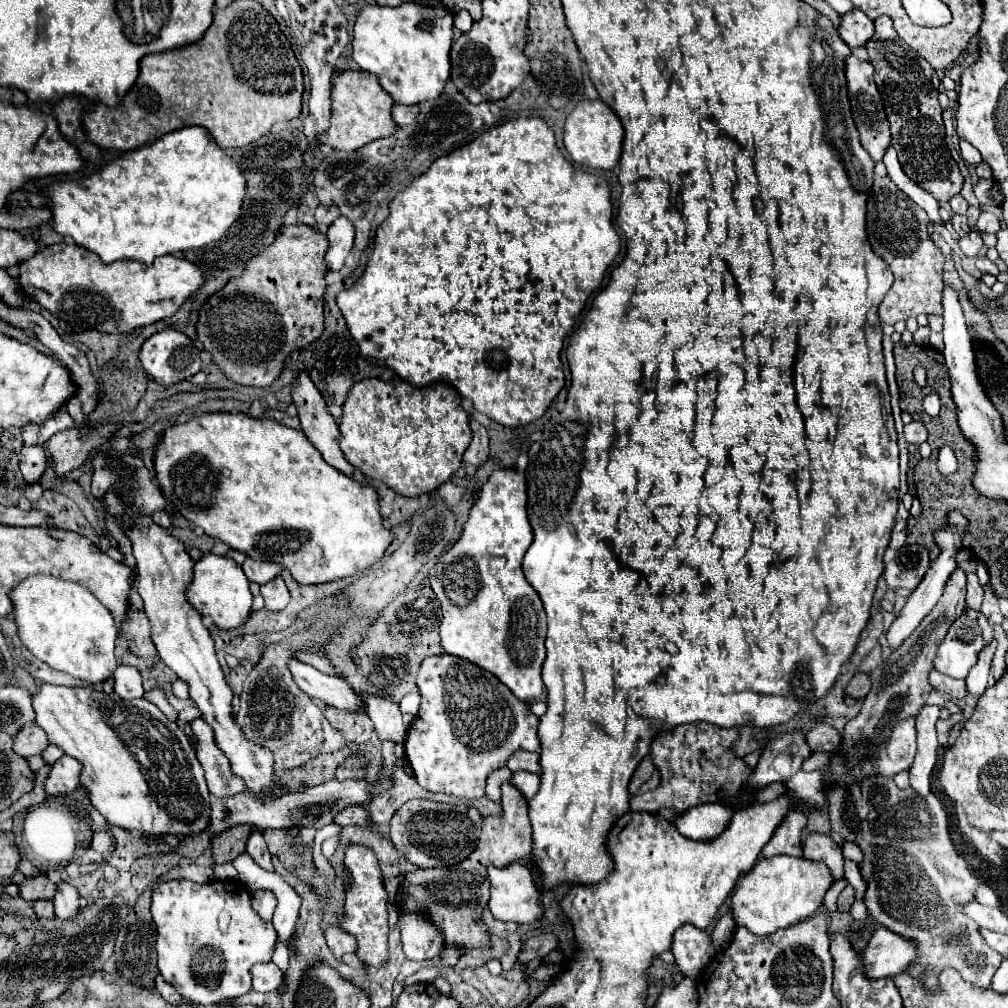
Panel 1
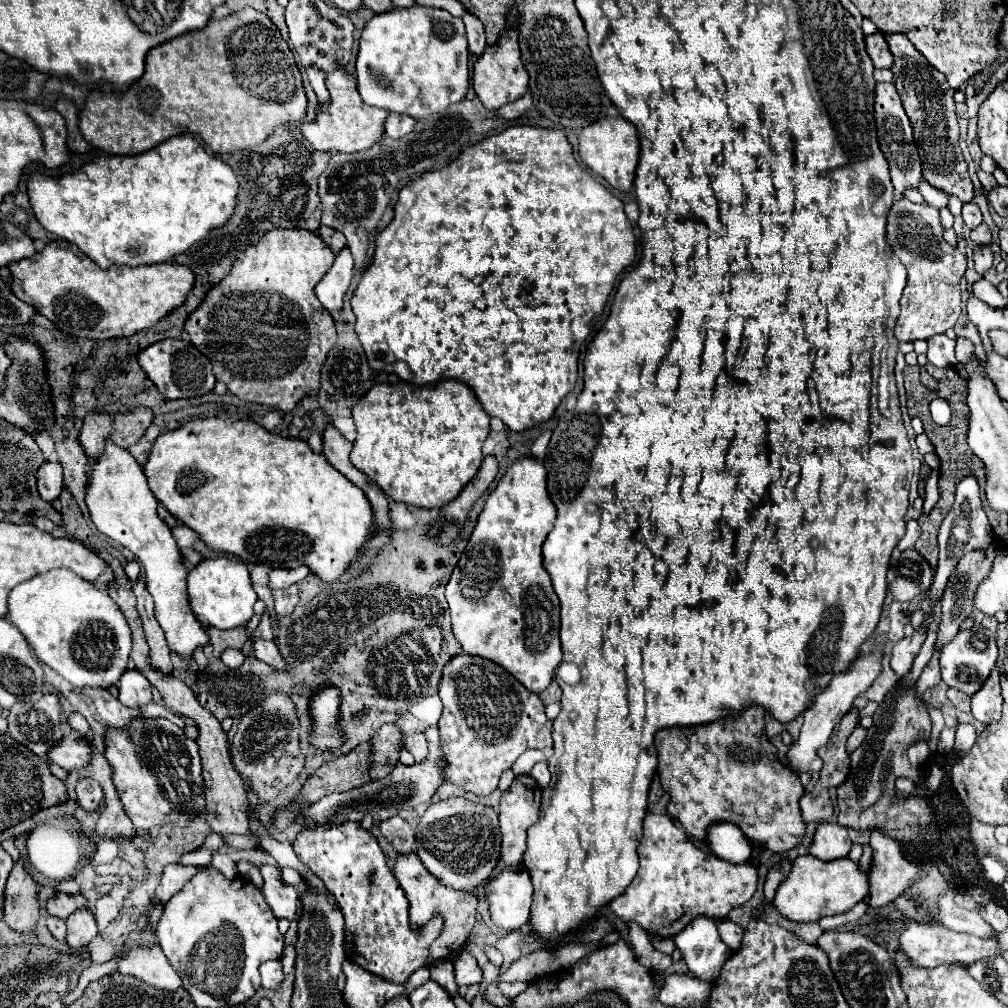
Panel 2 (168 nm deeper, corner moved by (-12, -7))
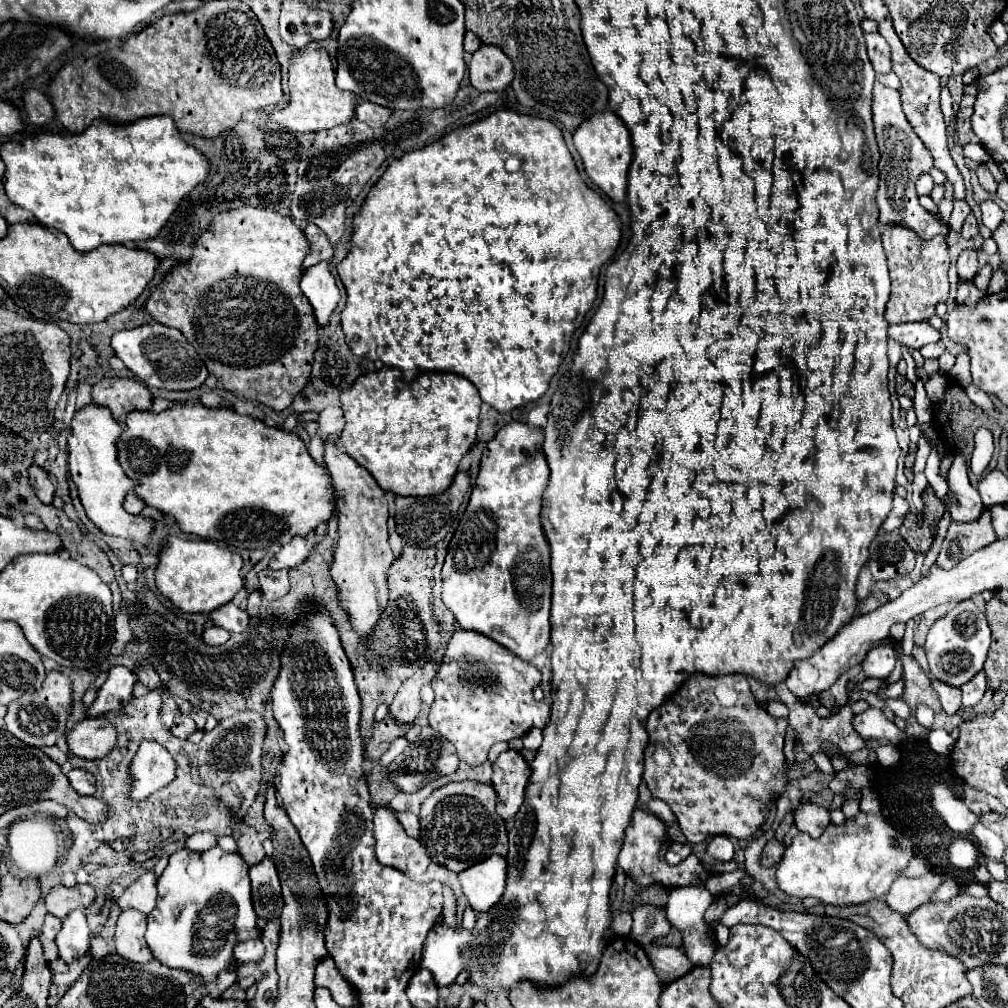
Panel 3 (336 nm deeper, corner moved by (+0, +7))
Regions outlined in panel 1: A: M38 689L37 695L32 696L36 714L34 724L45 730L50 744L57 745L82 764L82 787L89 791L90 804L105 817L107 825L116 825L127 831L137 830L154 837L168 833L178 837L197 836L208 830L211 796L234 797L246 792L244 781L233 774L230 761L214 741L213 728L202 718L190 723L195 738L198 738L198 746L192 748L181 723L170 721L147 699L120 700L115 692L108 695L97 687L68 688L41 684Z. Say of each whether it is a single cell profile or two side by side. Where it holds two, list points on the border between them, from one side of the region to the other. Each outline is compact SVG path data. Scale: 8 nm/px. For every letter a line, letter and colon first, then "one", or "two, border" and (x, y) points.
A: two, border (194, 748), (195, 757), (202, 767), (207, 788), (212, 795)

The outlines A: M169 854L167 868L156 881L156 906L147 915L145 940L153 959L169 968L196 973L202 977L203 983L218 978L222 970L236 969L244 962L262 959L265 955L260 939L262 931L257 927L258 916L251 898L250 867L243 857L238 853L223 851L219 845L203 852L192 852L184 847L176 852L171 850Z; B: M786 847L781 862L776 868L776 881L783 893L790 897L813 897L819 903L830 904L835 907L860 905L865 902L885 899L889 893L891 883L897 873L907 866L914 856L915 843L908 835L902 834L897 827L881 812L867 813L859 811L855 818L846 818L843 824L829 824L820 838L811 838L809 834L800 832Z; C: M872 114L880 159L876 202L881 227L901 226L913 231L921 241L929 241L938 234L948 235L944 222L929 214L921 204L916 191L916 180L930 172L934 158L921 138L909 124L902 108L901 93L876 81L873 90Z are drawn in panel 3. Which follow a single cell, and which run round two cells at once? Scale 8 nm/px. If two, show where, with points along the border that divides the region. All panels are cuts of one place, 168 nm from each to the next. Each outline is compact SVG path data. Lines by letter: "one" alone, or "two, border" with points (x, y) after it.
A: two, border (259, 939), (257, 937), (250, 937), (239, 941), (233, 947), (233, 957), (238, 964)
B: one
C: one

